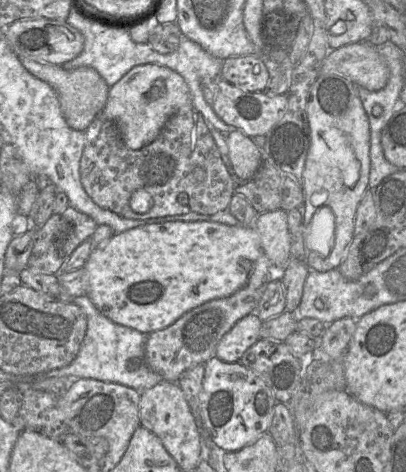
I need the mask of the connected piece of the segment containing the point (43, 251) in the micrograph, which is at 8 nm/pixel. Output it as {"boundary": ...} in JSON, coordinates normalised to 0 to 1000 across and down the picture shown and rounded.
{"boundary":[[[175,434],[150,451],[131,451],[106,477],[91,483],[69,566],[96,578],[133,581],[172,544],[187,523],[227,500],[239,479],[241,475],[227,460]]]}

